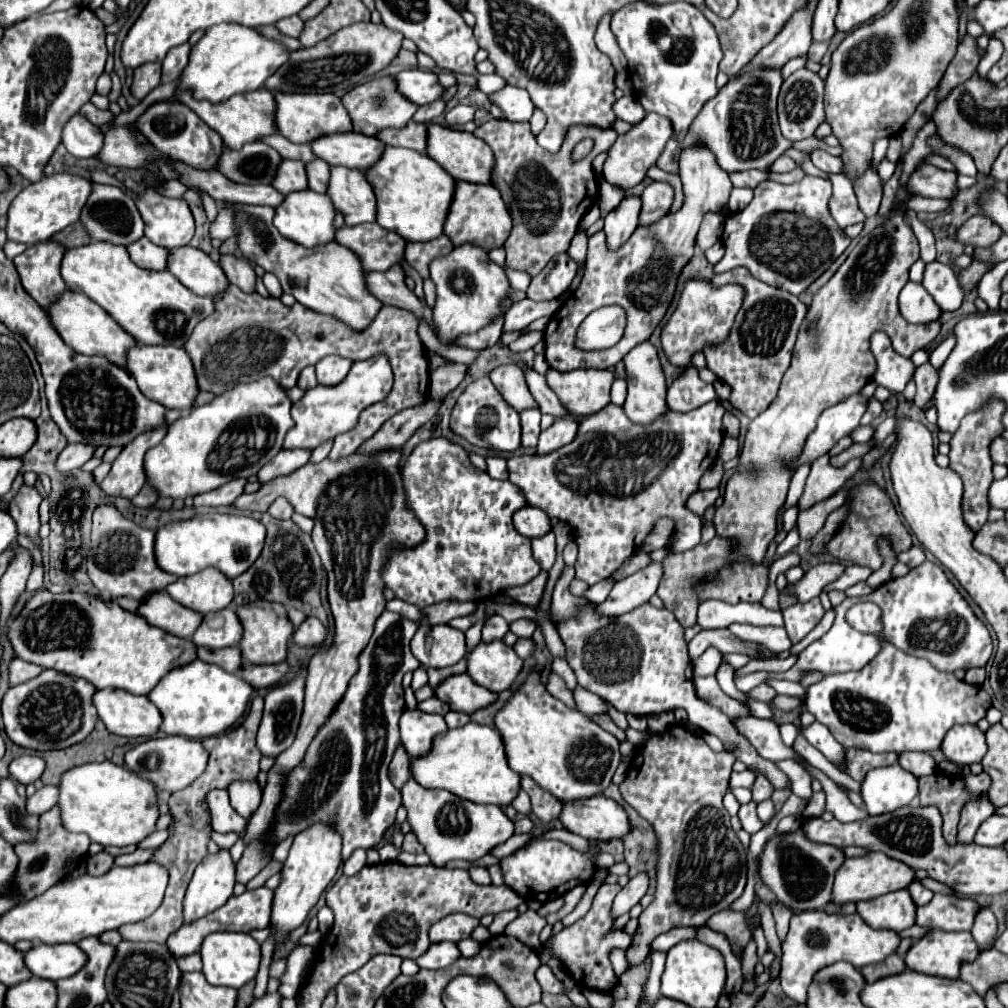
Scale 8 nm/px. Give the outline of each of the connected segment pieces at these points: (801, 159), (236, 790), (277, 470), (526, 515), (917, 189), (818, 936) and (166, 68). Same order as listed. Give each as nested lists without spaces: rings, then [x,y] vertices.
[[[791,148],[784,153],[785,156],[791,157],[798,166],[801,166],[807,175],[829,179],[828,174],[816,168],[808,155],[802,151]]]
[[[256,781],[252,783],[234,783],[228,787],[228,793],[230,793],[230,801],[232,801],[232,807],[244,817],[244,819],[250,819],[252,811],[258,809],[260,805],[260,787]]]
[[[284,449],[274,459],[270,459],[270,463],[266,463],[266,467],[262,467],[262,471],[258,471],[258,481],[268,483],[274,477],[288,475],[288,473],[300,469],[302,465],[306,465],[308,459],[310,459],[310,451],[304,451],[304,449],[286,451]]]
[[[528,505],[514,513],[514,527],[524,537],[538,539],[540,535],[548,535],[552,531],[552,521],[542,509]]]
[[[920,165],[910,175],[906,189],[912,195],[920,197],[940,197],[950,199],[956,193],[956,173],[954,171],[942,171],[932,165]]]
[[[802,911],[790,919],[790,931],[782,943],[782,991],[796,1003],[806,1003],[806,989],[814,973],[836,961],[848,961],[856,969],[882,963],[896,953],[900,935],[888,929],[872,929],[860,915],[828,915],[824,911]]]
[[[182,43],[168,51],[166,59],[162,61],[162,83],[172,83],[176,75],[180,75],[180,71],[188,63],[188,53],[190,53],[190,43]]]

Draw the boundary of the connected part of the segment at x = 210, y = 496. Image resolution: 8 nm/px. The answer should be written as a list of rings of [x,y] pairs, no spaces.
[[[232,479],[230,483],[194,497],[194,507],[222,507],[222,505],[232,505],[234,499],[244,491],[246,479]]]

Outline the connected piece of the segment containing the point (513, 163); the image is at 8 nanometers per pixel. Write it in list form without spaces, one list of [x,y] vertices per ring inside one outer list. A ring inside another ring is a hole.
[[[490,119],[476,127],[474,135],[486,141],[494,151],[496,165],[492,171],[492,185],[506,201],[514,223],[512,233],[504,243],[506,267],[524,271],[534,277],[554,255],[568,249],[570,239],[576,233],[584,213],[596,203],[598,183],[592,161],[598,153],[612,147],[612,143],[616,141],[616,131],[574,125],[570,127],[570,131],[566,131],[566,139],[558,153],[548,153],[536,143],[536,135],[530,131],[530,123]],[[584,137],[590,137],[594,141],[594,149],[580,163],[572,163],[570,151]]]

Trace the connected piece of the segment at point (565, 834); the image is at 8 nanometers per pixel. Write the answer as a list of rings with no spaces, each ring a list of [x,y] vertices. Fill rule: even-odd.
[[[552,829],[544,834],[541,834],[539,837],[544,839],[557,839],[563,841],[581,853],[587,853],[590,848],[590,843],[588,840],[570,833],[566,829]]]

